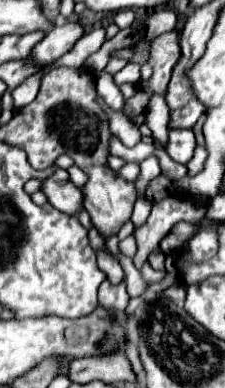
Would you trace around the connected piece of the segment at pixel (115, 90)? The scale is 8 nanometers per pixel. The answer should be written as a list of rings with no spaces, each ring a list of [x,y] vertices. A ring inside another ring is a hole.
[[[104,70],[99,72],[97,76],[97,92],[99,96],[105,100],[105,104],[109,108],[123,108],[123,94],[119,90],[119,86],[114,84],[113,76]]]

